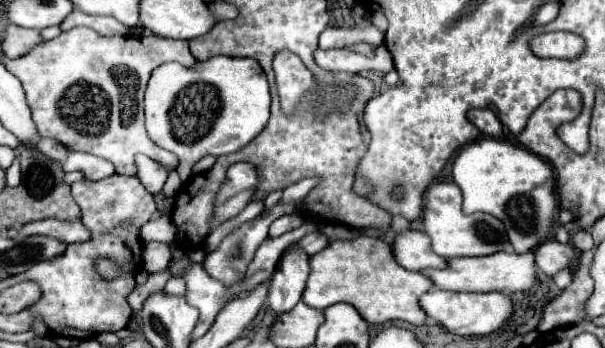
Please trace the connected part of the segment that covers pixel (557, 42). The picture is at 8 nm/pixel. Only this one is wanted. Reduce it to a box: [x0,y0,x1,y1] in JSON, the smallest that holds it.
[529,31,585,59]

